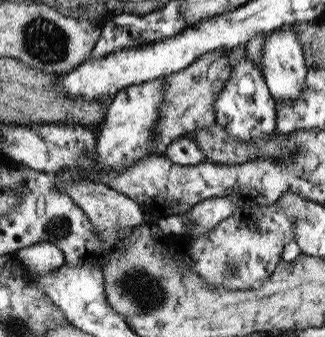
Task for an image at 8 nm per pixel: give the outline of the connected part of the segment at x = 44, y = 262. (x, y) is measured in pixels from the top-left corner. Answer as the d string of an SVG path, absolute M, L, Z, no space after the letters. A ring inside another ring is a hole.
M36 243L16 251L16 257L28 271L44 273L65 265L63 251L51 243Z

